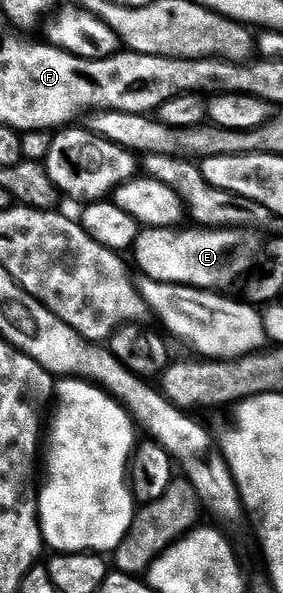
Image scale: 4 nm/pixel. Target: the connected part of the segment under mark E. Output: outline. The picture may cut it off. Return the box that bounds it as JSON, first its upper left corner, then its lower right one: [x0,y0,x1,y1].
[131,225,263,292]

